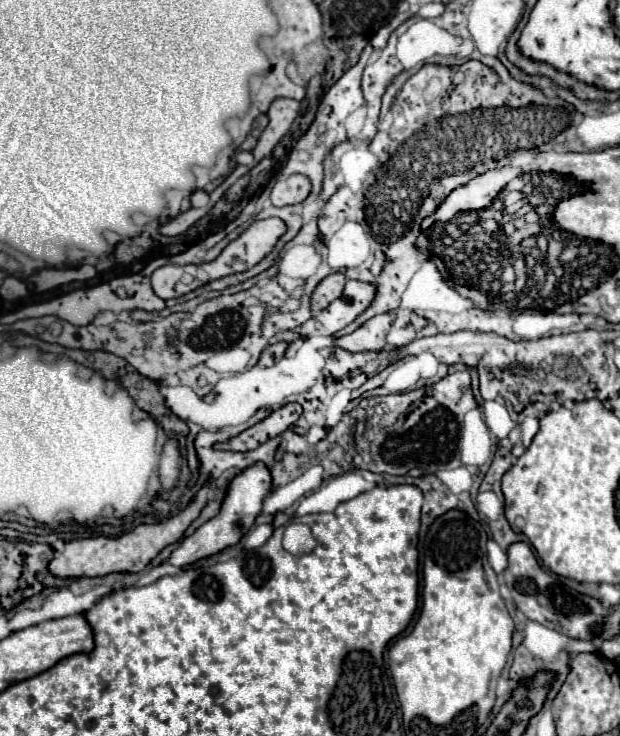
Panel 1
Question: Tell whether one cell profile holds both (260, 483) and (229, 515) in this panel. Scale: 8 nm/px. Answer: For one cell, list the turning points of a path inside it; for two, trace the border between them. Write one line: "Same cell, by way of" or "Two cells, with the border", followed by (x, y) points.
Same cell, by way of (243, 494)

